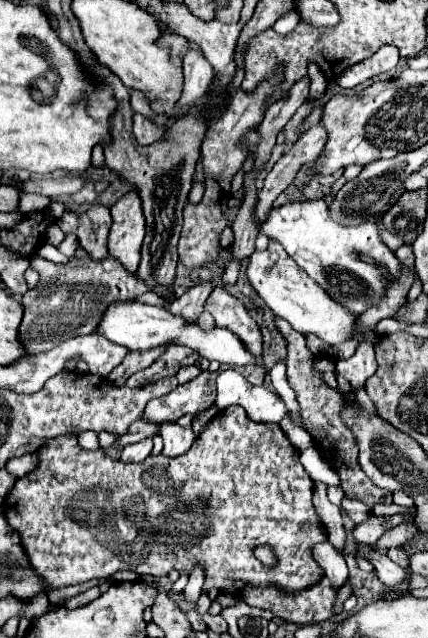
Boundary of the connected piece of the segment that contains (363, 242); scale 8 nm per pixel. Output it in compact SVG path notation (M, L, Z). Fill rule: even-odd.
M324 199L272 207L260 227L260 233L278 241L298 267L304 269L336 303L342 303L342 307L360 315L372 305L380 305L392 281L402 275L404 265L384 245L376 223L366 221L356 227L342 227L328 217L326 207ZM358 255L366 255L374 263L362 261Z

